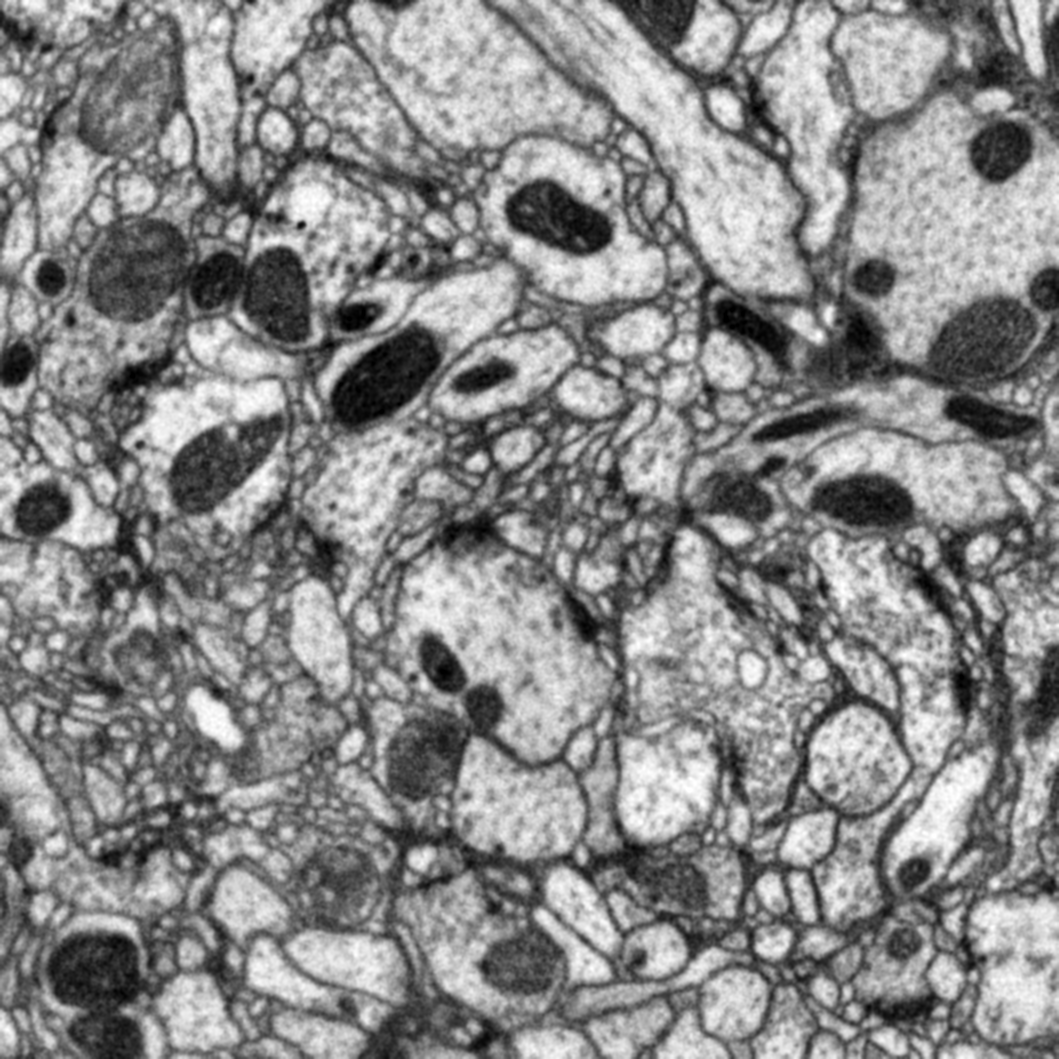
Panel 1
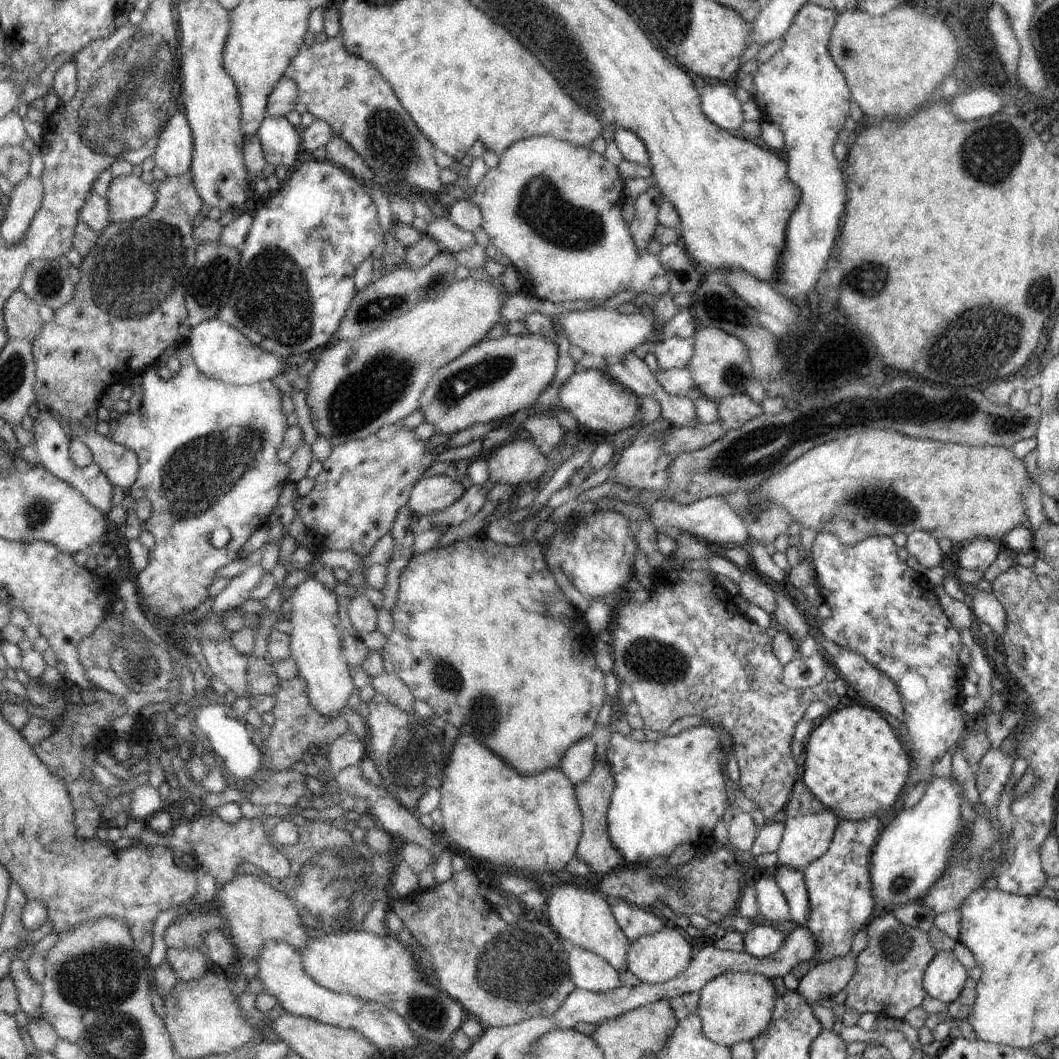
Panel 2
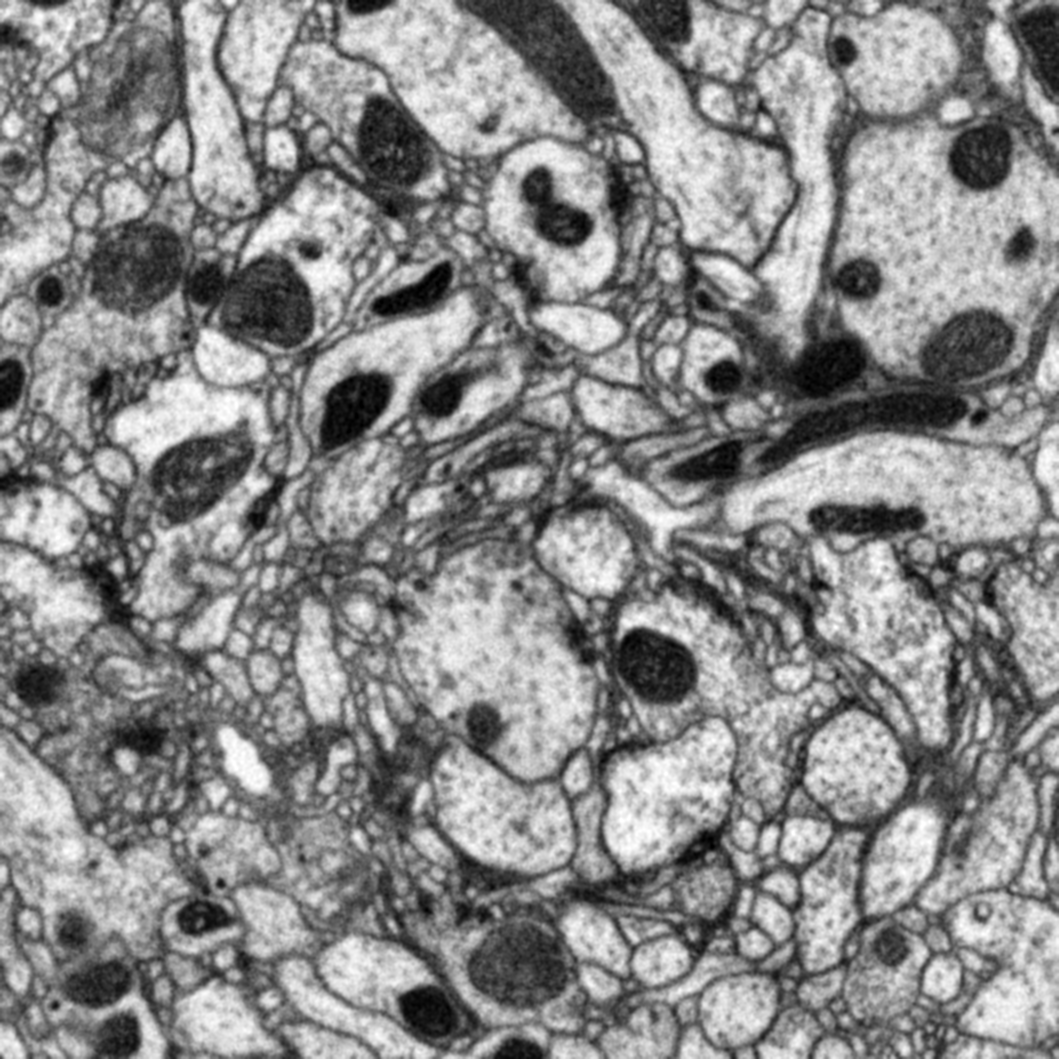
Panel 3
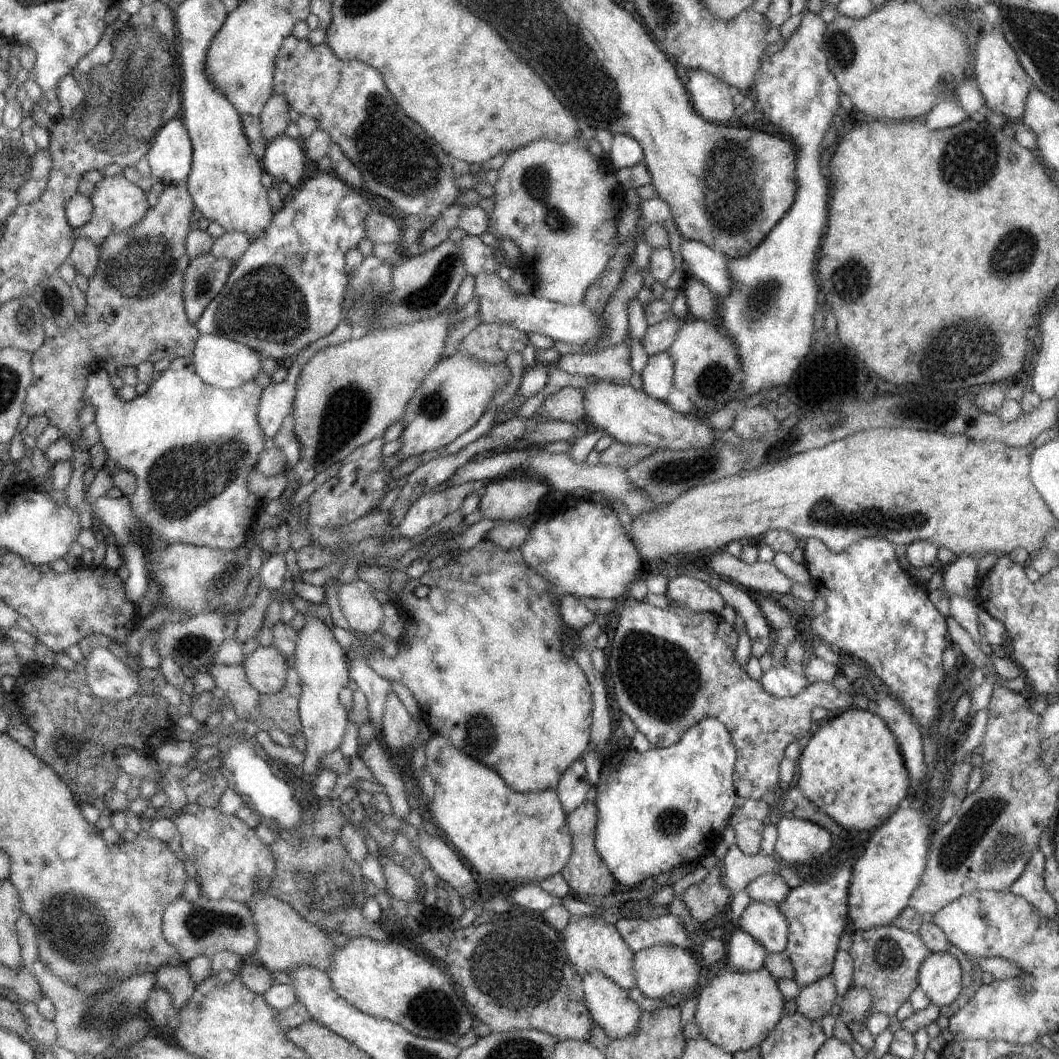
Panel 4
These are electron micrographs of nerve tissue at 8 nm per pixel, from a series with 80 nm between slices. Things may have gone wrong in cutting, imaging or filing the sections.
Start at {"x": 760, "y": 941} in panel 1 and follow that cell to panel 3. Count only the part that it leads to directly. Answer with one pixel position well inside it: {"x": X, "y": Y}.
{"x": 752, "y": 945}

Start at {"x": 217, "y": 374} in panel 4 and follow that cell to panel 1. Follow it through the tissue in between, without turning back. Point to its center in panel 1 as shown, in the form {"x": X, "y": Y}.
{"x": 216, "y": 343}

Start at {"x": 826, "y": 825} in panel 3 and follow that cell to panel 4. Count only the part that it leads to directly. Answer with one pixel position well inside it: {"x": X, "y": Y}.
{"x": 801, "y": 843}

